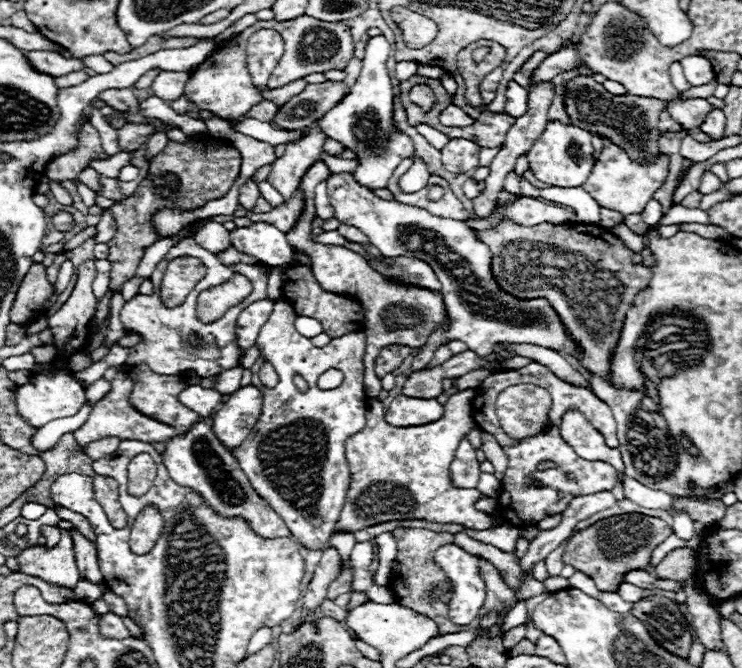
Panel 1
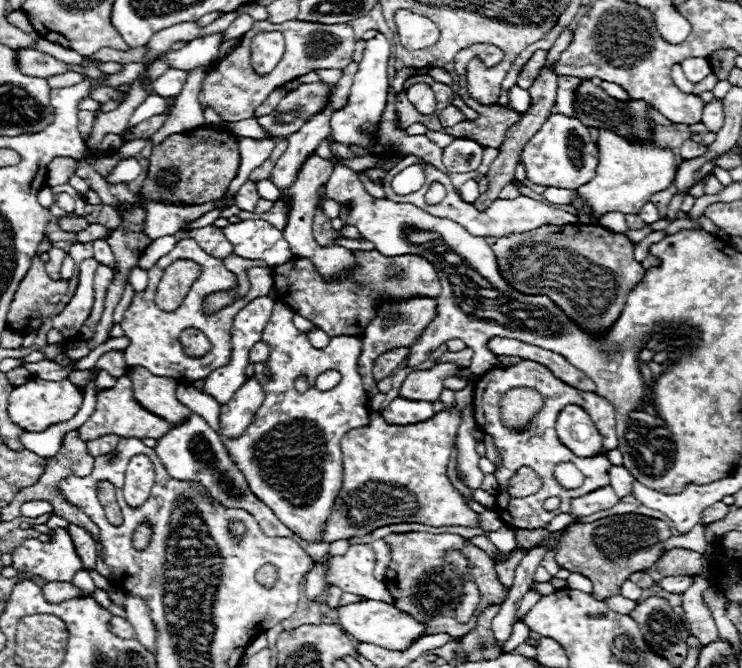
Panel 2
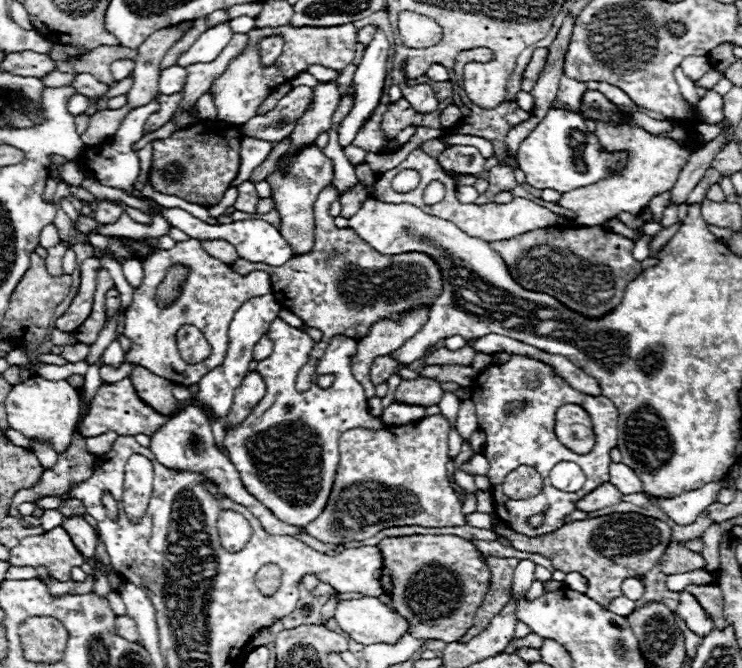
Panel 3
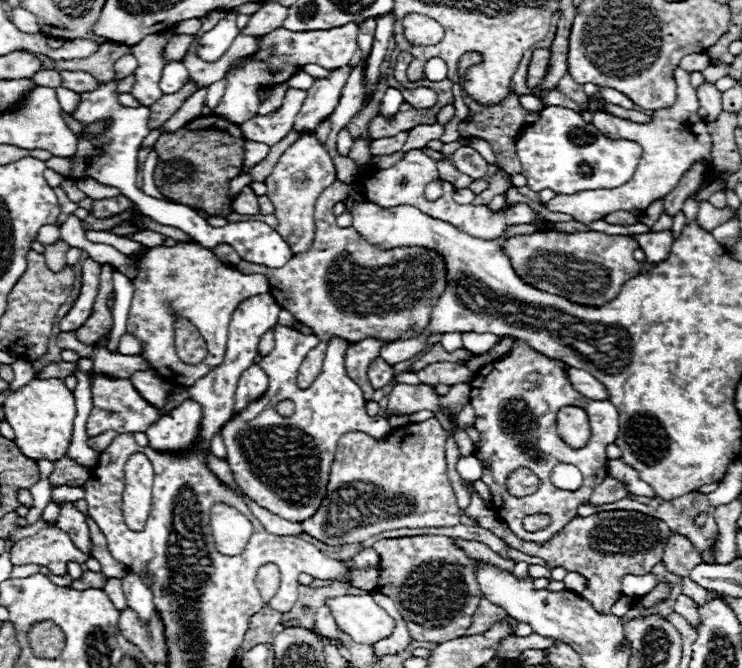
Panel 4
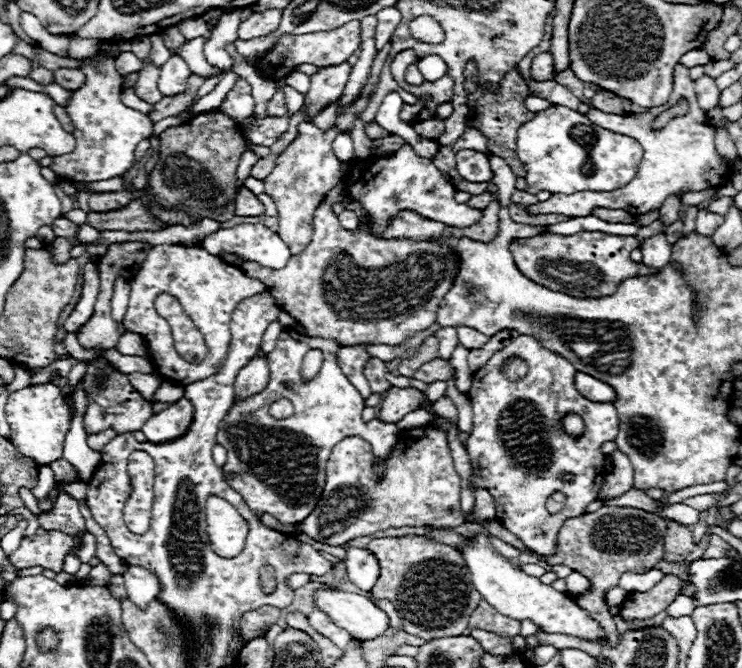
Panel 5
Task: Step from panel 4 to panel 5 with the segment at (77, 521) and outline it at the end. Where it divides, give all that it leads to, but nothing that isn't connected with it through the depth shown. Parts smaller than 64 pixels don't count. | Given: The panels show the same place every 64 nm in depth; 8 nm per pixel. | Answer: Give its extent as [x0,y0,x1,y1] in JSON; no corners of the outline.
[38,494,86,546]

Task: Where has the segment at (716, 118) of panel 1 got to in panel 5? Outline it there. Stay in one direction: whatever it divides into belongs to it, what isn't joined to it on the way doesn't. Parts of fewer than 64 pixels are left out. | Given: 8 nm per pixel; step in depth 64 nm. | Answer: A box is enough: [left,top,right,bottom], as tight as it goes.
[694,76,720,114]

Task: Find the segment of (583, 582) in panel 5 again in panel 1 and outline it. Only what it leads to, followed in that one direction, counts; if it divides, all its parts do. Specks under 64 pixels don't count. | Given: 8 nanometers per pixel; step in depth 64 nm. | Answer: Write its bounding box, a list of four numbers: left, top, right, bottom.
[568,572,600,598]

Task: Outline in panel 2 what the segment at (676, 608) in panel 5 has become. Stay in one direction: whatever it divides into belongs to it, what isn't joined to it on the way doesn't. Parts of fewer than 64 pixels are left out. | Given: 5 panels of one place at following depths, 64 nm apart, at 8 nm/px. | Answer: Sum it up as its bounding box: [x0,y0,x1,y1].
[682,576,718,646]

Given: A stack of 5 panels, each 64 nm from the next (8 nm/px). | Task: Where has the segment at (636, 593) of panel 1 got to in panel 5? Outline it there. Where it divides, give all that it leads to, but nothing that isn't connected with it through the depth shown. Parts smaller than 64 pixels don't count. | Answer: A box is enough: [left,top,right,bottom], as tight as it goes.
[618,570,664,592]

